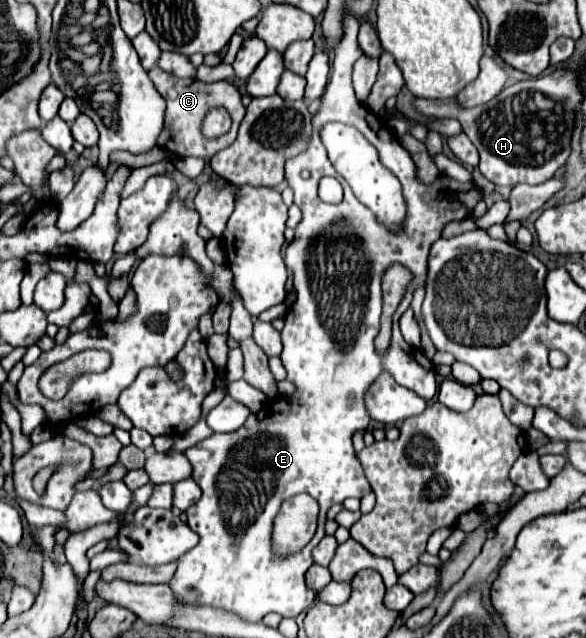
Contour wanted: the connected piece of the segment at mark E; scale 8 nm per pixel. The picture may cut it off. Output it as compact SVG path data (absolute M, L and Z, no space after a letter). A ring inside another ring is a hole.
M343 17L347 21L347 29L343 29L343 37L339 39L339 45L335 45L335 59L331 67L331 81L321 97L321 111L313 117L313 139L305 153L289 159L285 163L285 179L289 187L295 191L295 203L303 211L303 219L299 227L295 229L295 239L289 243L285 251L285 265L293 273L293 287L297 293L297 299L291 307L293 321L287 321L289 325L283 327L281 339L283 339L283 353L281 361L287 369L287 379L297 385L297 391L287 397L285 401L265 401L259 413L253 413L247 423L233 431L233 433L215 433L213 437L207 437L199 441L197 445L185 449L185 455L191 461L193 467L193 479L201 487L203 495L201 499L189 507L187 519L189 527L199 535L199 543L187 551L187 555L179 557L177 571L173 579L169 581L171 591L175 593L179 603L187 605L209 605L217 609L227 609L231 613L237 613L245 621L261 621L267 613L279 613L283 617L297 617L299 613L307 611L315 603L315 591L311 591L305 585L305 571L313 565L311 549L325 537L325 513L333 503L343 503L347 497L361 499L371 491L363 467L359 465L359 459L355 455L351 435L357 429L367 429L369 425L369 413L363 403L363 395L369 389L369 385L381 375L381 371L389 371L395 381L411 391L415 391L419 397L429 401L437 393L435 385L435 365L427 361L421 349L405 343L405 339L399 333L399 317L409 309L409 303L413 299L413 291L417 287L425 287L427 281L427 253L429 245L437 241L442 235L443 227L451 221L463 221L467 219L475 205L483 201L483 191L469 183L459 183L451 177L439 174L431 185L425 185L417 177L417 167L411 159L411 155L399 145L397 137L389 131L389 127L375 117L363 103L357 101L351 73L355 61L361 57L359 43L357 43L357 31L359 21L355 17ZM325 123L345 123L353 125L363 133L363 137L377 149L379 161L401 181L403 195L407 201L407 221L405 231L401 235L389 233L385 227L381 227L375 221L375 215L357 201L351 187L337 177L337 171L333 169L327 151L319 137L319 127ZM325 175L333 175L341 181L345 189L345 199L339 205L323 203L317 197L319 181ZM391 263L403 263L405 267L411 267L411 273L415 279L407 286L403 301L393 317L393 341L389 347L389 353L385 357L379 357L375 353L375 337L379 333L379 317L381 317L381 275ZM297 493L309 493L319 503L319 519L317 519L317 533L311 539L311 543L297 555L279 559L271 553L271 525L273 517L277 515L281 503Z

